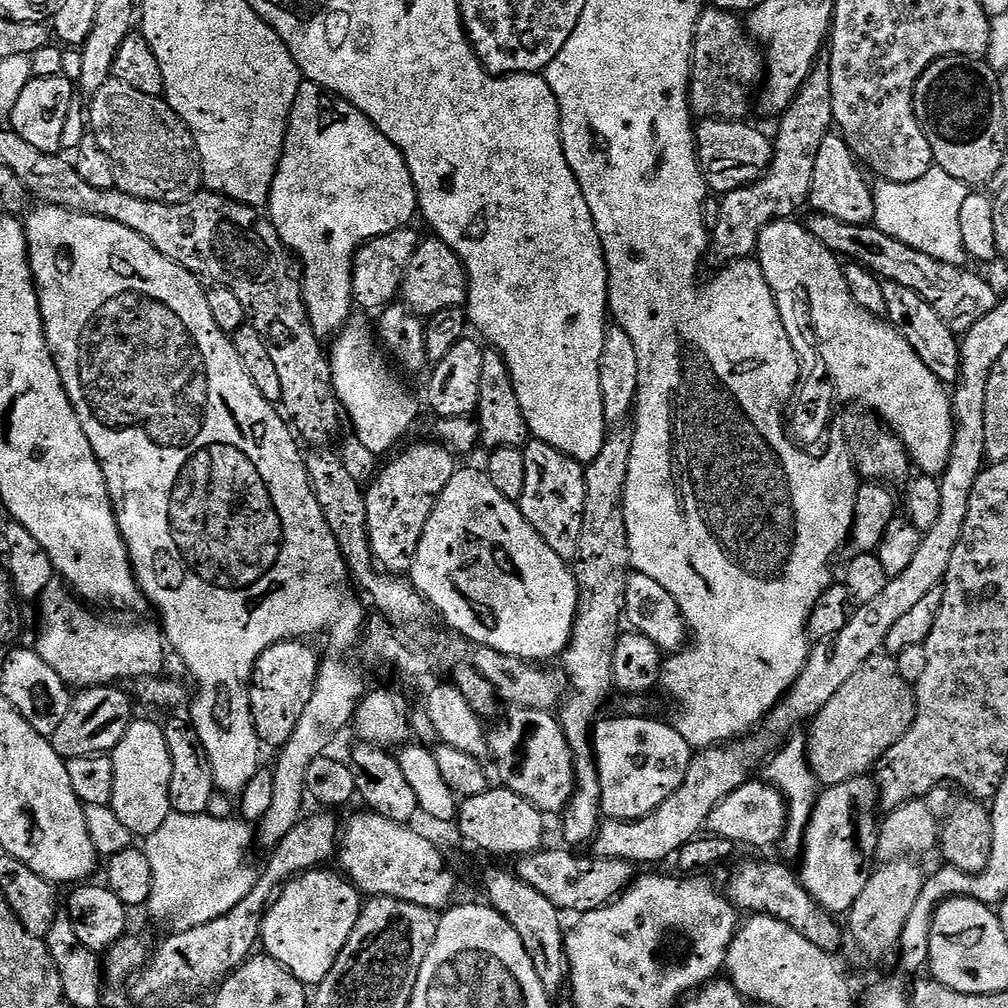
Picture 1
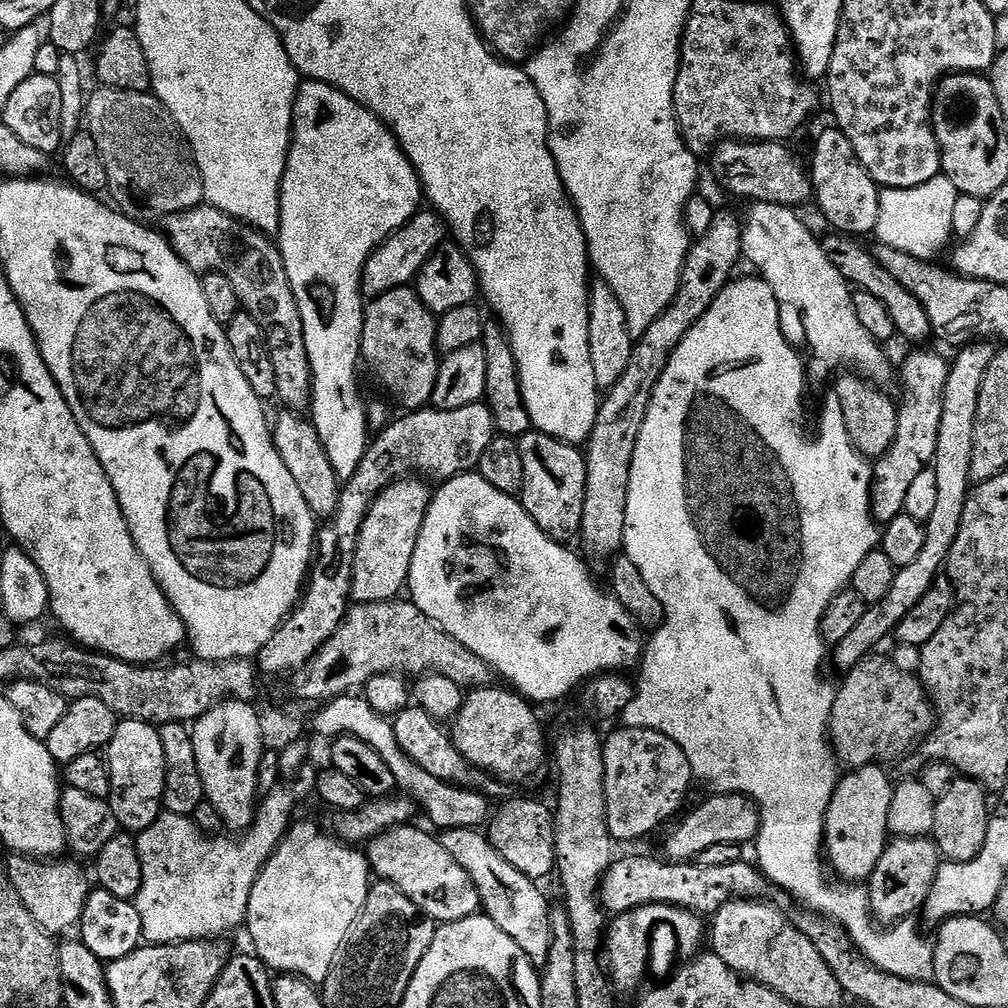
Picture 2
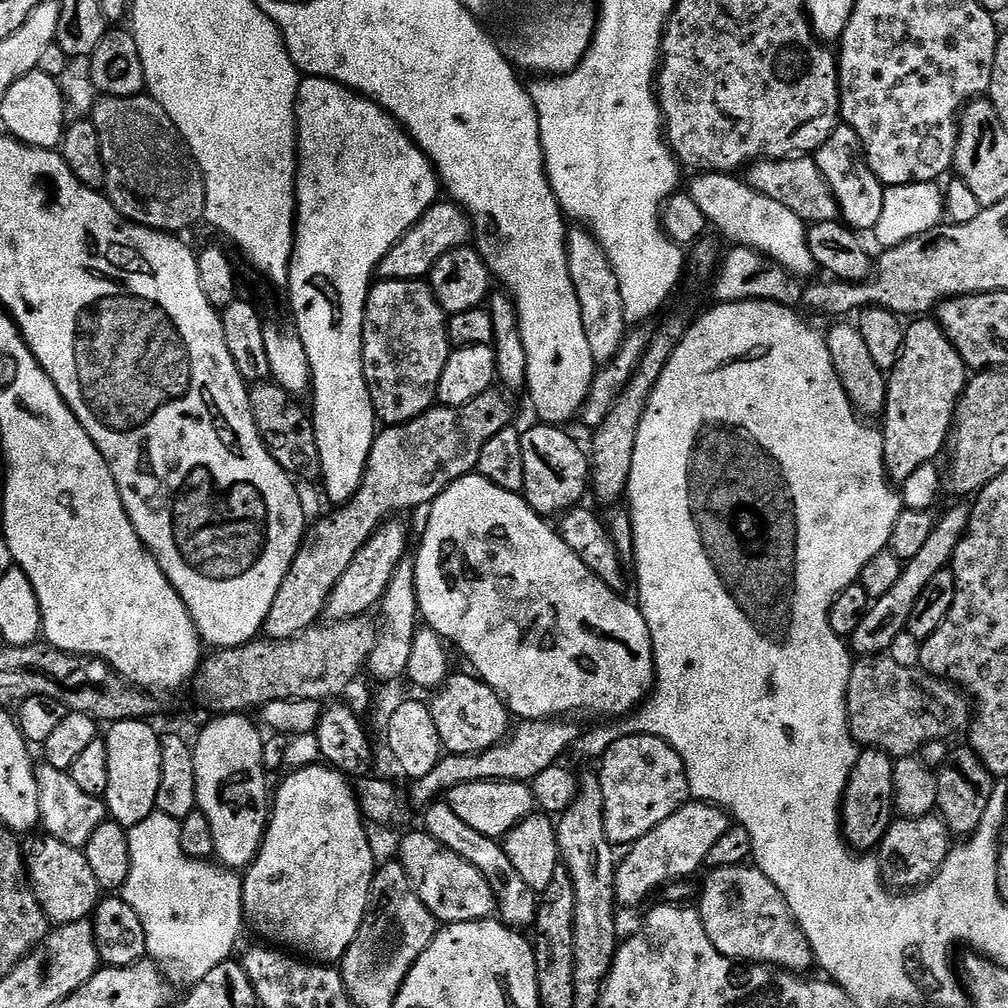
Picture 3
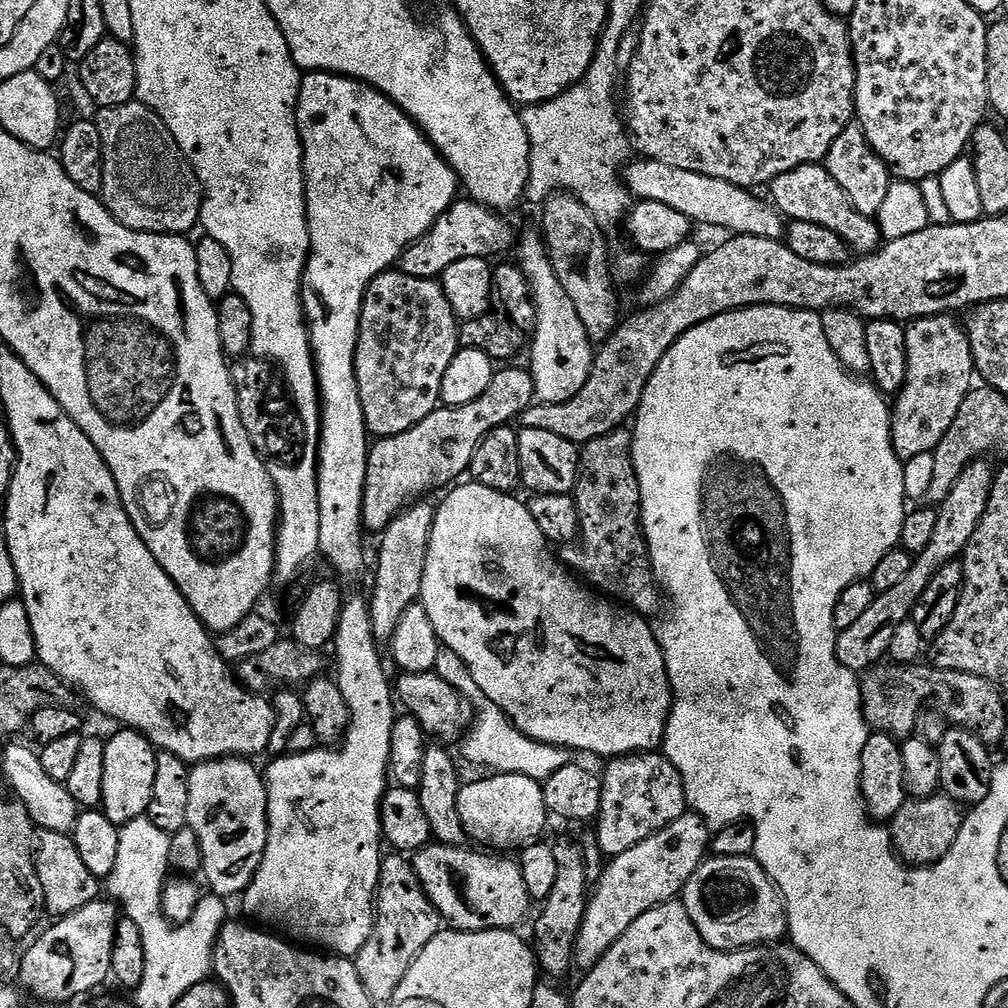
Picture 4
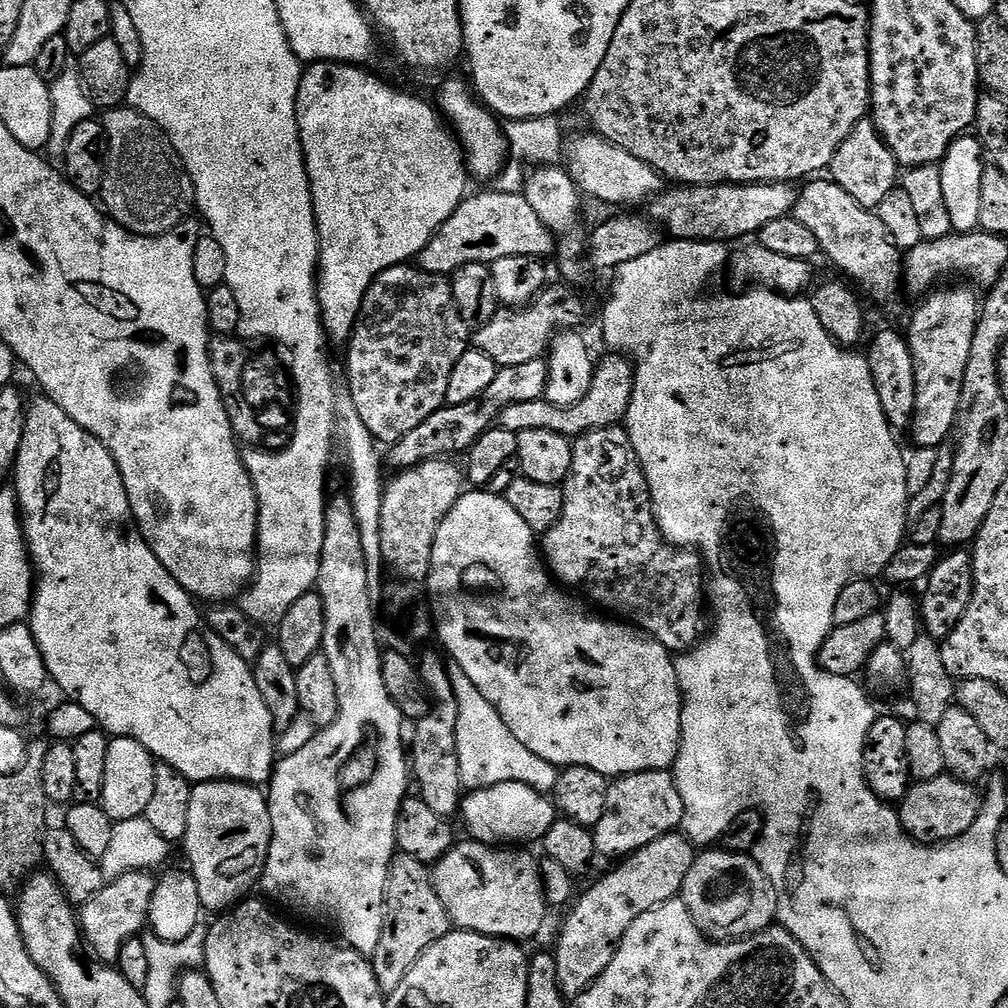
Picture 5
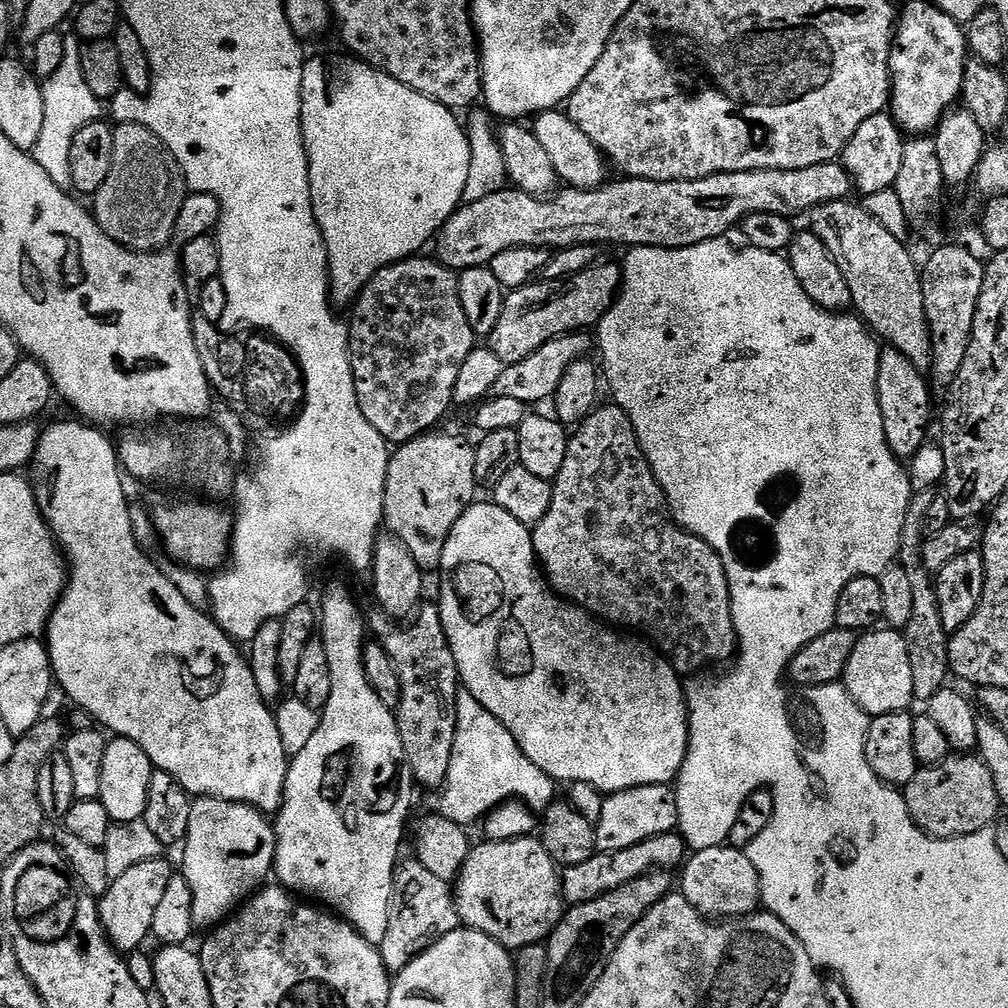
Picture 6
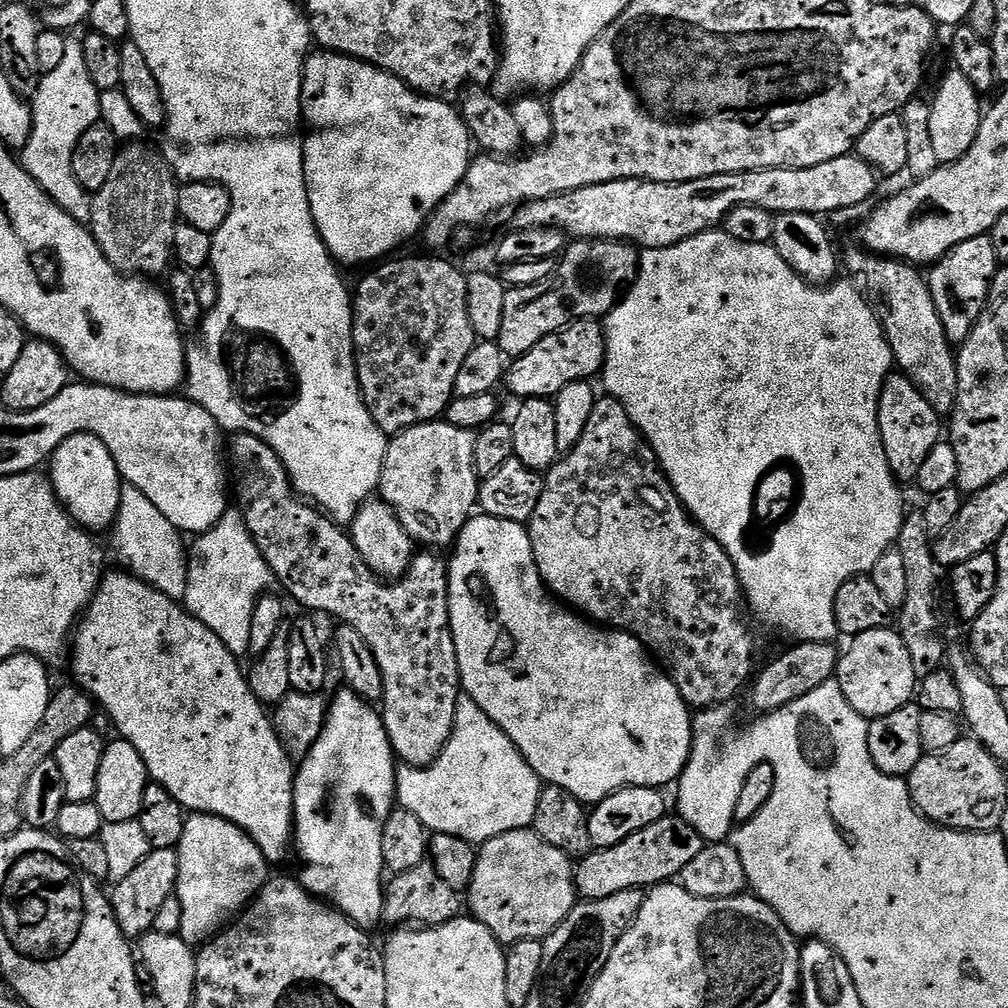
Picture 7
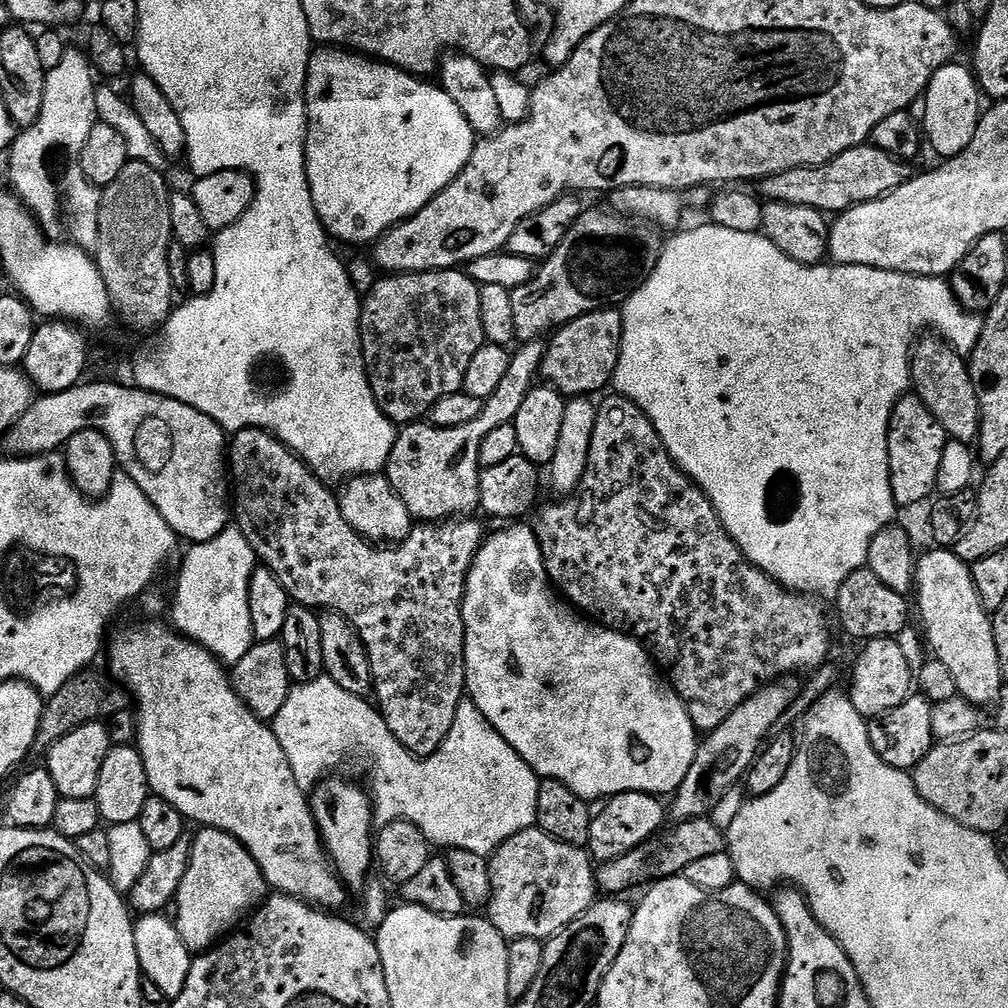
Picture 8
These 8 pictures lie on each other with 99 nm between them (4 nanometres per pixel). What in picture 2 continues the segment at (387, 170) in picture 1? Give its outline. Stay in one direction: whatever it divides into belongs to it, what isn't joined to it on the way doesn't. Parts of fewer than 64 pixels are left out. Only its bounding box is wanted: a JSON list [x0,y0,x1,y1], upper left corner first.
[278,79,421,482]

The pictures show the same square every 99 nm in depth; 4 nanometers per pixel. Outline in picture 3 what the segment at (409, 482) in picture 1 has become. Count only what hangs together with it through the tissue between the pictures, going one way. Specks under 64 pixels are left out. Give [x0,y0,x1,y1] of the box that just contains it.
[324,518,409,621]

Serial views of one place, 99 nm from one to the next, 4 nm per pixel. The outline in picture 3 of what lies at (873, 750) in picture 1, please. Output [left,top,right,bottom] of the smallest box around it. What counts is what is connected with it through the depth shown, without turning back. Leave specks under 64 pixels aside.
[848,654,970,758]

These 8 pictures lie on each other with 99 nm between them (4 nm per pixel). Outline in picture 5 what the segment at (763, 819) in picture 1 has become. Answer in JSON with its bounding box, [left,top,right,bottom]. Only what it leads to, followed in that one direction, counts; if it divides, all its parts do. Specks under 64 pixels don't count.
[554,831,697,998]

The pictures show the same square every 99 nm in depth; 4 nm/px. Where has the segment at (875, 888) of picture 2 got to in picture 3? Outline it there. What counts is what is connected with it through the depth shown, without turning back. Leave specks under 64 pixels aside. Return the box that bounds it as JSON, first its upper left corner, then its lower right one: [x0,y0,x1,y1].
[878,814,954,890]

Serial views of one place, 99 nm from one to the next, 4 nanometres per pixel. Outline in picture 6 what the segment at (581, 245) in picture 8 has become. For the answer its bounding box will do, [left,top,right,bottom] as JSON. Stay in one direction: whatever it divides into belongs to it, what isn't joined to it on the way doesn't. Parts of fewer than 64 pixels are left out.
[486,262,621,366]

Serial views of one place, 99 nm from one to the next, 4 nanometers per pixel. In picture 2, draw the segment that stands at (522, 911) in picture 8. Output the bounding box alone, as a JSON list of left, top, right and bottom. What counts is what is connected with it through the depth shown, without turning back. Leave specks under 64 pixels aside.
[366,827,481,924]

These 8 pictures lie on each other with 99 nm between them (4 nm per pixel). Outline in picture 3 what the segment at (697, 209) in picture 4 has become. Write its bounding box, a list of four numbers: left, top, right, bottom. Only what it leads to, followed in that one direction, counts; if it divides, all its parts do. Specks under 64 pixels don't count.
[690,174,817,277]

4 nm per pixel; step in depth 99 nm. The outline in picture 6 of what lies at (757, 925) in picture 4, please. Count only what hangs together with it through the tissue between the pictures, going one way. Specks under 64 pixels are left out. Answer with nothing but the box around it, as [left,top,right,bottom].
[682,846,761,922]

